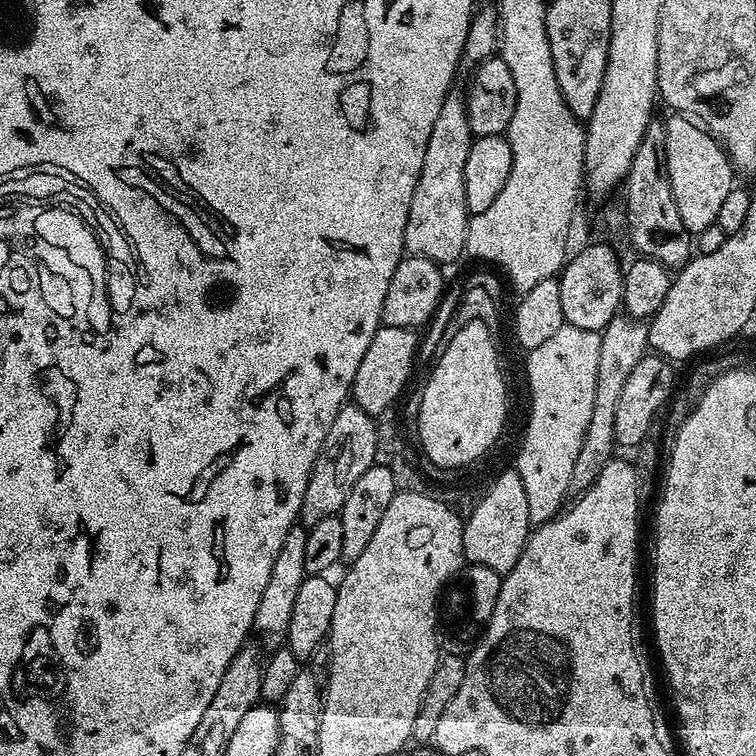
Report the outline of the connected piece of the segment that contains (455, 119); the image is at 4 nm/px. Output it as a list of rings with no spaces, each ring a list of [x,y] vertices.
[[[463,91],[449,92],[446,102],[442,102],[442,110],[434,121],[434,130],[430,130],[430,142],[426,142],[426,158],[422,158],[422,174],[418,174],[418,186],[414,186],[414,198],[410,198],[410,214],[406,218],[406,234],[404,235],[404,251],[410,256],[430,258],[435,264],[447,266],[466,252],[466,234],[470,213],[466,206],[466,157],[470,154],[473,142],[468,106]]]

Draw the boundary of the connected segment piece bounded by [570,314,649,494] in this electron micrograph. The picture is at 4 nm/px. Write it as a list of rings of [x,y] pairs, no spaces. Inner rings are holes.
[[[617,314],[600,333],[598,346],[598,382],[594,390],[594,414],[590,414],[590,426],[582,438],[582,450],[574,461],[574,474],[570,474],[570,489],[579,494],[591,488],[592,484],[606,470],[606,466],[617,455],[618,445],[614,438],[614,414],[618,414],[618,398],[626,381],[638,366],[640,359],[649,351],[648,325],[643,319],[627,314]]]

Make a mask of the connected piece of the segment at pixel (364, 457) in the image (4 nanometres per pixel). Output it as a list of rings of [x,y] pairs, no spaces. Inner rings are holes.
[[[345,403],[338,410],[306,482],[306,494],[302,498],[298,517],[301,525],[311,526],[322,522],[322,518],[330,518],[340,513],[346,502],[346,494],[350,494],[354,482],[358,482],[358,478],[362,478],[362,474],[366,474],[366,470],[370,470],[376,463],[377,427],[377,421],[370,413],[363,412],[355,403]]]

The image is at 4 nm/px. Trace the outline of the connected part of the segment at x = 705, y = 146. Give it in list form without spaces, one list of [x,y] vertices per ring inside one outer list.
[[[672,114],[669,120],[663,121],[663,126],[666,130],[666,166],[670,190],[674,190],[674,206],[678,206],[682,226],[686,226],[689,234],[695,234],[716,223],[718,210],[726,194],[730,194],[734,187],[734,169],[724,147],[695,119],[684,114]]]

